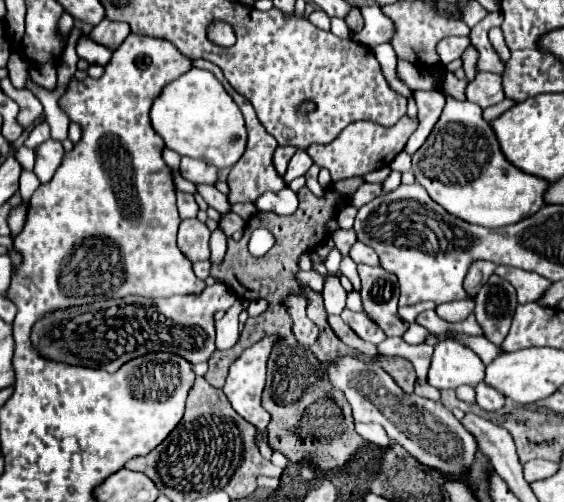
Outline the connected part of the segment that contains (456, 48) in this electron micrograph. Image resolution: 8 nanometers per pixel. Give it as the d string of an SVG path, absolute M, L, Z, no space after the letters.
M456 36L440 40L440 42L436 44L436 52L438 52L438 56L440 56L440 62L446 66L446 64L450 64L452 60L460 58L468 44L470 44L468 38L456 38Z

